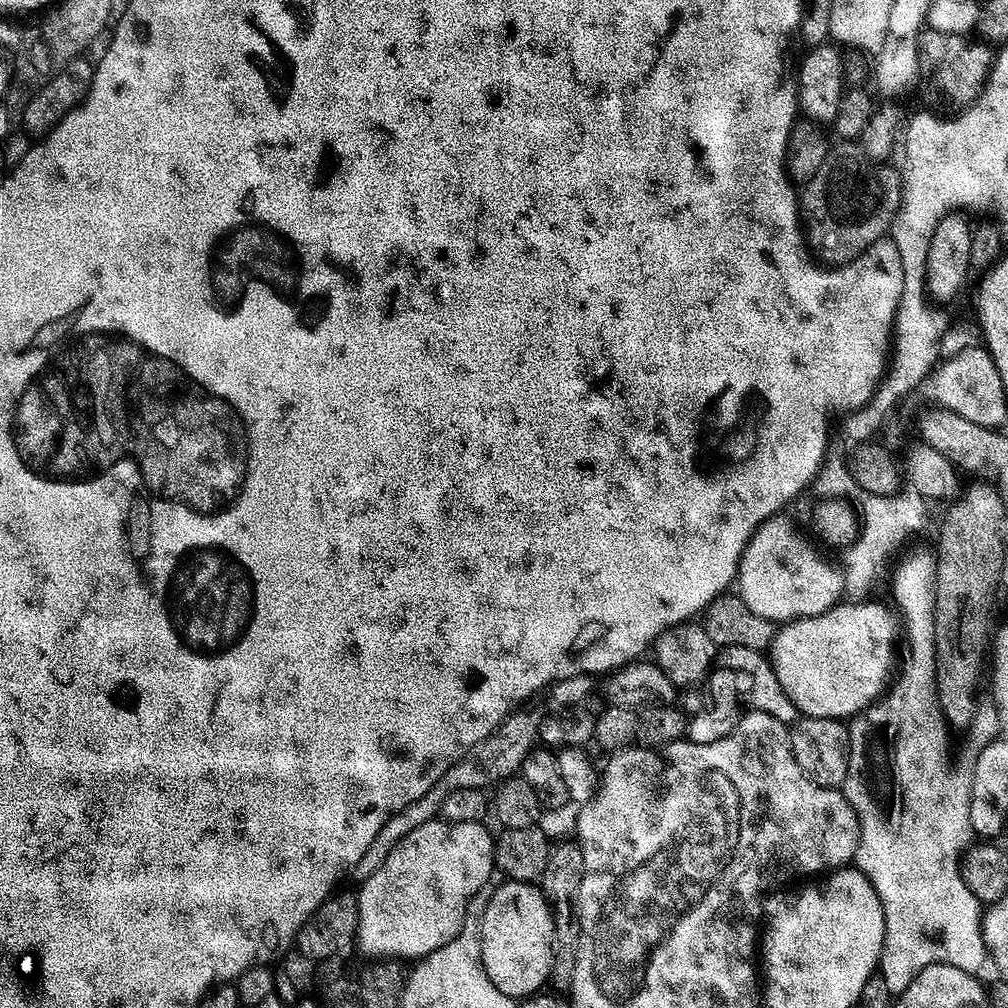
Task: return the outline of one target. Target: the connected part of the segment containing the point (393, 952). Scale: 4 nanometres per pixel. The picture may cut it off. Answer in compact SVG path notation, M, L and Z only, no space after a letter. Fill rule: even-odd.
M437 818L418 826L418 830L410 830L410 834L406 834L406 838L402 838L398 842L398 846L394 846L394 850L390 850L390 854L386 854L386 862L382 862L382 866L378 866L378 870L374 870L374 874L370 874L370 878L366 878L359 885L360 892L358 891L356 899L358 902L358 926L356 927L355 943L360 944L361 950L366 955L376 956L372 958L395 958L397 961L412 960L411 962L419 962L434 950L446 946L446 942L450 942L460 933L464 925L464 919L468 916L470 898L474 898L474 894L478 894L478 890L489 883L488 879L492 876L492 868L494 872L494 836L491 836L483 828L484 826L483 823L475 820Z

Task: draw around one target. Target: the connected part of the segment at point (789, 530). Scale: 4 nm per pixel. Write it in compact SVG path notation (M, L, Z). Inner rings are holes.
M777 514L758 526L742 554L738 595L754 614L773 622L817 616L841 603L846 576L840 572L796 529L788 514Z

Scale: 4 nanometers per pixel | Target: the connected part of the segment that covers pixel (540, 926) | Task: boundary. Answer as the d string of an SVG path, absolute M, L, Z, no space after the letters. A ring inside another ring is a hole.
M505 879L504 884L492 888L492 897L480 918L480 964L486 970L490 982L504 994L513 998L527 998L539 993L552 975L554 945L558 940L558 927L552 921L552 908L544 897L545 889L530 880Z

